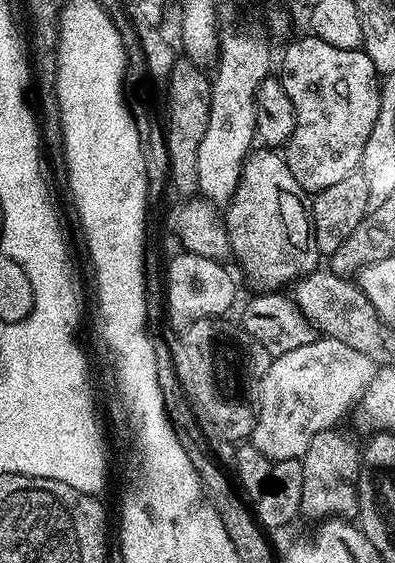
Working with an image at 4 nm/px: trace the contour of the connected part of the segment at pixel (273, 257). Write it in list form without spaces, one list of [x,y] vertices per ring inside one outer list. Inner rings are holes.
[[[266,146],[256,147],[247,153],[247,161],[243,163],[241,178],[237,182],[237,190],[233,198],[225,206],[225,227],[230,253],[239,259],[243,272],[263,290],[279,290],[287,284],[294,285],[309,273],[320,267],[321,254],[315,245],[315,235],[311,232],[311,213],[305,193],[297,178],[289,174],[286,159],[278,151]]]

